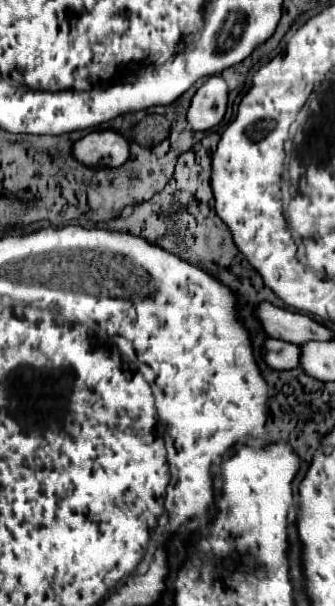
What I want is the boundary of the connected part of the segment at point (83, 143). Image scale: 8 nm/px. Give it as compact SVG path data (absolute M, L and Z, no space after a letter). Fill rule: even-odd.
M100 129L76 141L74 155L88 167L120 167L130 157L130 143L114 129Z

